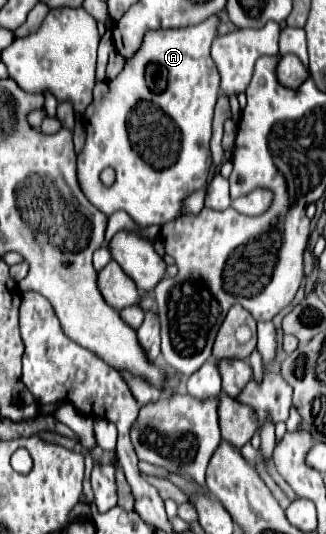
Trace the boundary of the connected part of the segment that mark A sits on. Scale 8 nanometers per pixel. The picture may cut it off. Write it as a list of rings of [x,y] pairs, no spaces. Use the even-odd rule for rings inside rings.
[[[210,16],[208,20],[204,20],[198,26],[188,26],[182,30],[152,30],[150,34],[146,34],[138,54],[130,60],[126,60],[124,70],[114,78],[114,80],[104,80],[102,84],[96,84],[94,90],[94,102],[86,108],[84,112],[84,128],[86,128],[86,144],[84,150],[78,154],[78,180],[82,182],[82,192],[86,194],[86,198],[90,198],[90,202],[102,210],[106,216],[114,214],[116,210],[124,210],[128,212],[134,222],[142,228],[146,226],[162,226],[174,218],[178,218],[182,214],[184,208],[184,200],[196,192],[202,190],[208,182],[210,176],[210,168],[212,168],[212,152],[210,152],[210,138],[212,138],[212,116],[214,116],[214,106],[218,100],[218,92],[220,92],[220,74],[218,68],[214,66],[214,62],[210,60],[210,46],[214,42],[214,38],[218,36],[218,26],[220,26],[220,18],[218,16]],[[104,168],[114,168],[116,170],[116,182],[112,186],[104,186],[100,182],[100,172]]]

